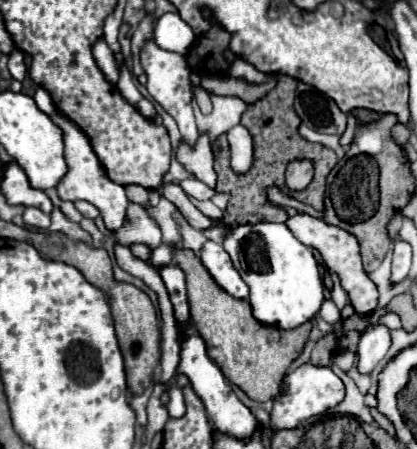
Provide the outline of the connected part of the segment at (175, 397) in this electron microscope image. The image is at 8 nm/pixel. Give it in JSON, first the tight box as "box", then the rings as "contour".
{"box":[168,384,186,418],"contour":[[[172,384],[172,386],[168,388],[168,394],[170,394],[170,402],[168,402],[168,412],[170,412],[170,416],[172,416],[172,418],[184,416],[186,406],[184,406],[184,398],[182,398],[182,388],[176,386],[176,384]]]}

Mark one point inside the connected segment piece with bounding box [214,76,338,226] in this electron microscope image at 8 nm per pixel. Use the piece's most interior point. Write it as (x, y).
(272, 122)

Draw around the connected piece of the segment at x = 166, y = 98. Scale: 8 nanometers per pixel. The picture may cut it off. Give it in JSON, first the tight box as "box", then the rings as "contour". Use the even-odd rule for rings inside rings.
{"box":[140,38,198,144],"contour":[[[150,38],[148,42],[144,42],[142,50],[140,50],[140,64],[148,76],[146,88],[150,92],[150,96],[176,120],[180,134],[184,136],[184,140],[188,144],[194,144],[198,138],[198,128],[194,122],[194,112],[192,112],[192,82],[190,82],[190,68],[186,64],[186,58],[182,54],[176,52],[168,52],[156,46],[154,38]]]}

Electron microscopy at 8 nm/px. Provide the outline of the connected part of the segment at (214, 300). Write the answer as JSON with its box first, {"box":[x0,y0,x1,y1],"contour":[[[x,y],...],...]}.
{"box":[176,248,312,402],"contour":[[[184,248],[176,250],[176,262],[186,274],[192,322],[206,342],[208,356],[220,366],[224,376],[230,378],[232,384],[242,388],[256,402],[266,402],[270,398],[278,398],[280,394],[284,394],[284,374],[304,350],[304,344],[312,330],[312,322],[294,328],[292,334],[282,336],[280,342],[270,342],[268,328],[262,326],[258,320],[254,320],[250,304],[246,300],[238,300],[226,294],[212,280],[212,276],[194,256],[192,250]]]}

